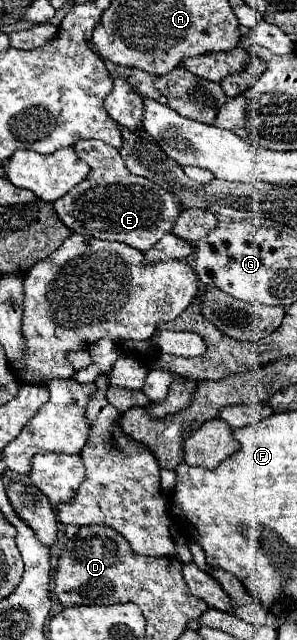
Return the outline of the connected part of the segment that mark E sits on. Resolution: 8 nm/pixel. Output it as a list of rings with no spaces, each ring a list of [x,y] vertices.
[[[92,139],[78,141],[74,151],[90,165],[90,173],[68,195],[52,203],[54,211],[72,233],[106,241],[120,241],[134,249],[146,251],[172,229],[176,217],[182,213],[180,203],[176,203],[176,199],[156,183],[132,175],[126,169],[118,149]]]

